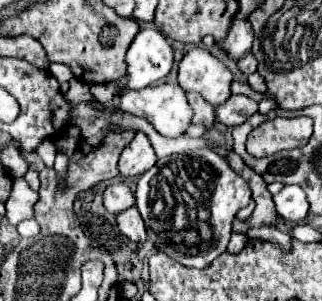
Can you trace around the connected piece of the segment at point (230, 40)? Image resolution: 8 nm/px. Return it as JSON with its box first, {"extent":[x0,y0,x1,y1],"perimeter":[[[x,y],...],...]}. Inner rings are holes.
{"extent":[225,18,253,62],"perimeter":[[[235,18],[231,24],[231,30],[225,38],[225,50],[229,54],[229,58],[233,62],[237,62],[243,52],[247,52],[253,44],[253,32],[251,32],[251,24],[247,24],[249,20],[239,20]]]}

